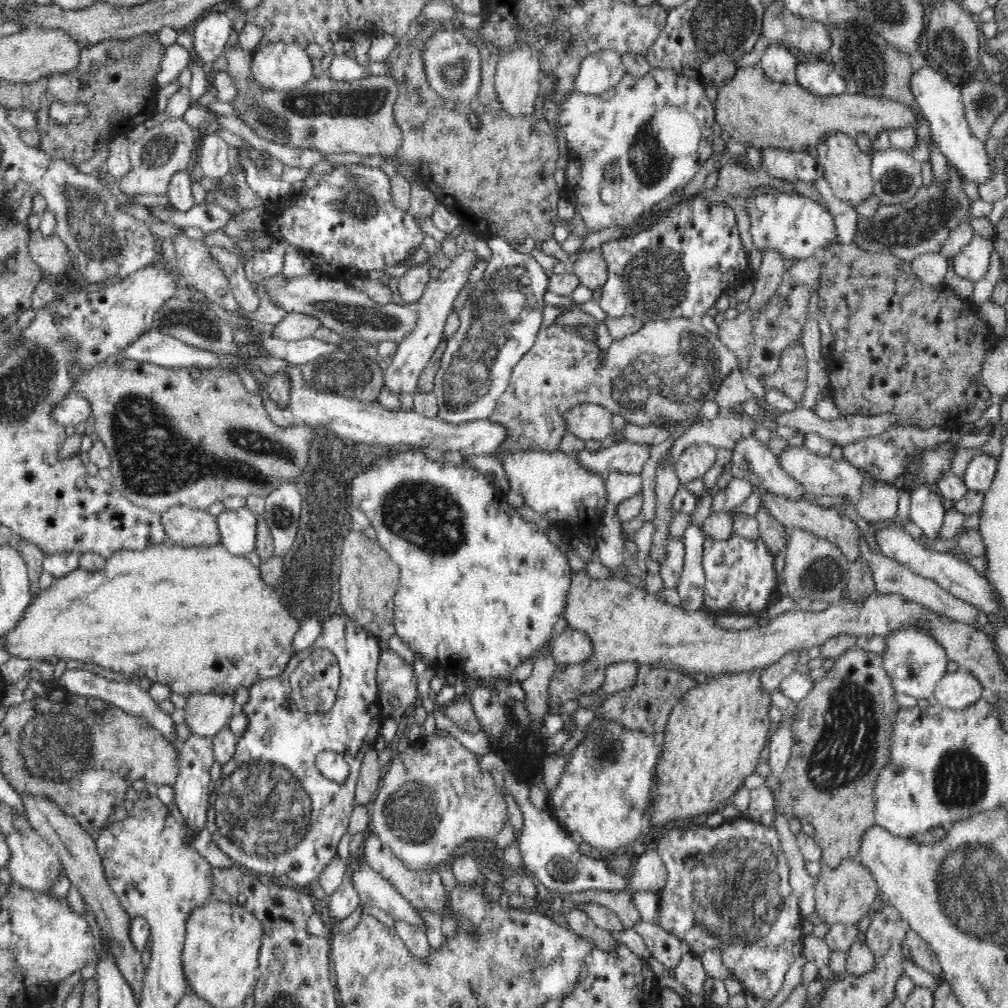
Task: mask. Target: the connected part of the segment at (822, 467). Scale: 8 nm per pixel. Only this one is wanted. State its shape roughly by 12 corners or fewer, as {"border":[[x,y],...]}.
{"border":[[808,448],[782,452],[778,463],[805,492],[859,498],[864,474],[844,458]]}

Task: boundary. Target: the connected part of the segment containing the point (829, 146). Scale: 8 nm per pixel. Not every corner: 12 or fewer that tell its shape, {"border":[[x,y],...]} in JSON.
{"border":[[854,138],[818,140],[817,160],[836,198],[855,207],[872,196],[871,157]]}

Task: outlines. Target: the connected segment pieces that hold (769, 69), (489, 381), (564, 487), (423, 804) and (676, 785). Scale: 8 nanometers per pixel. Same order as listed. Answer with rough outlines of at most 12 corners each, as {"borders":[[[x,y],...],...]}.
{"borders":[[[782,45],[768,48],[758,64],[778,83],[797,80],[799,63]],[[504,237],[458,312],[437,418],[490,418],[541,330],[548,276]],[[564,452],[499,455],[550,523],[602,518],[605,477]],[[454,737],[395,753],[368,804],[409,870],[494,840],[504,790]],[[762,669],[673,706],[652,828],[702,820],[768,744]]]}

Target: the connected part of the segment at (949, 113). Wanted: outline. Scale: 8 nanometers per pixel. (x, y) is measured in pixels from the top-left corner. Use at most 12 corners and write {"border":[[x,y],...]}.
{"border":[[930,62],[909,79],[942,154],[978,187],[994,163],[961,85]]}

